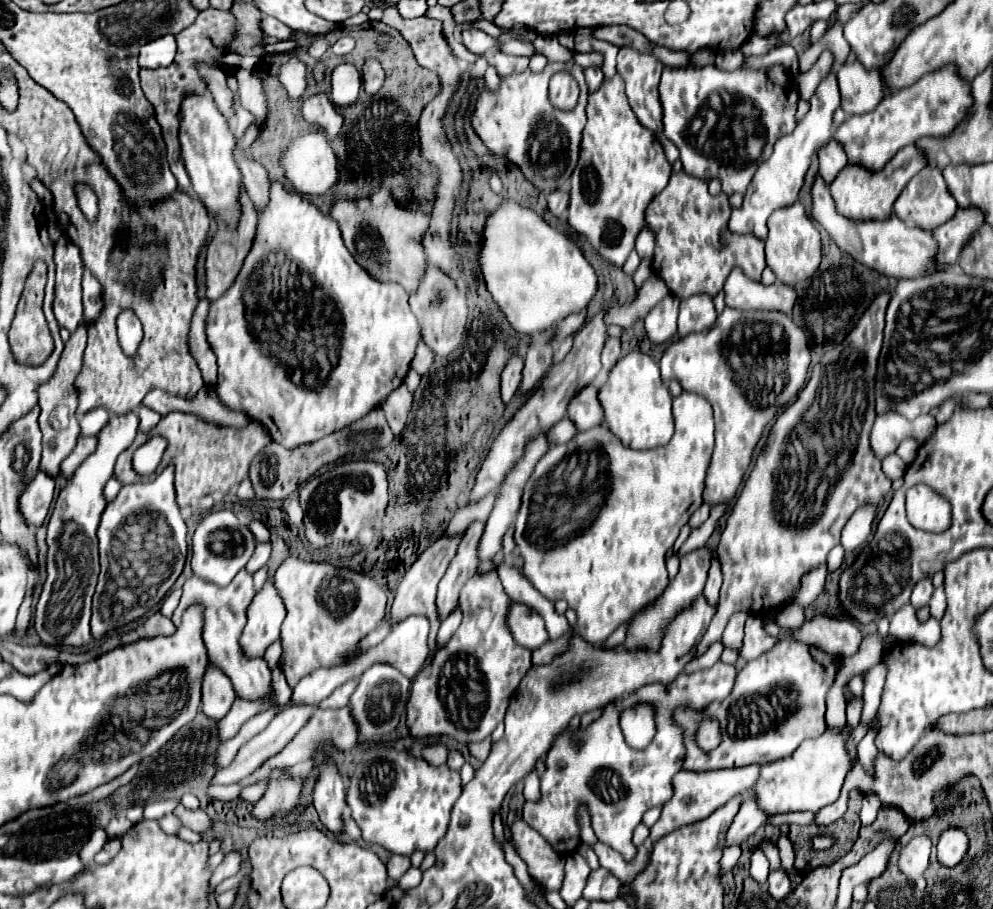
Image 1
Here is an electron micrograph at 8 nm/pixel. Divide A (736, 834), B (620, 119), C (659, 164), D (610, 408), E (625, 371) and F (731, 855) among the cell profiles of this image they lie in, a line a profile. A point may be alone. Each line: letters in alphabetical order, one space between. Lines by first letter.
A
B C
D E
F

